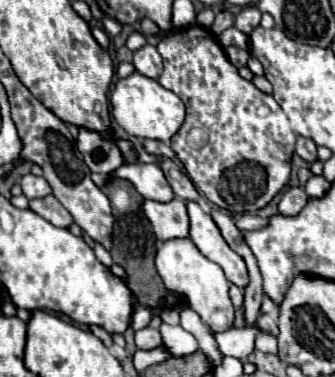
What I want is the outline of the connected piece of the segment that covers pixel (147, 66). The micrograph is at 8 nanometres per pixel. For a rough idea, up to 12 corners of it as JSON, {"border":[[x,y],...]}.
{"border":[[156,46],[134,52],[132,64],[142,76],[156,80],[162,58]]}

